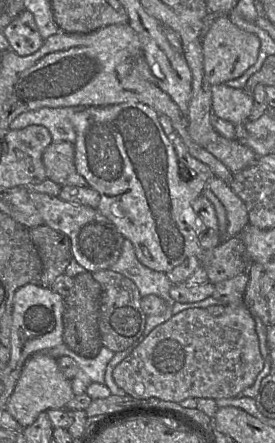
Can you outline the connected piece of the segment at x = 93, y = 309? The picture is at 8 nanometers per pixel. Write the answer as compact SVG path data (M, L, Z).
M89 271L74 277L74 285L64 297L63 342L75 353L86 358L98 355L102 345L99 330L101 286Z

